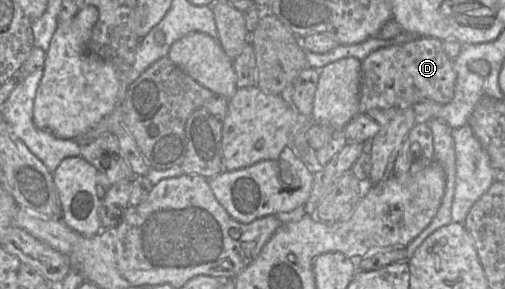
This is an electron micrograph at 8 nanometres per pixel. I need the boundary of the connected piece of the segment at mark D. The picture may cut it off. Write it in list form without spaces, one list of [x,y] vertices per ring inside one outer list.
[[[419,37],[404,44],[379,48],[362,61],[360,80],[360,112],[373,108],[412,106],[417,101],[434,101],[439,104],[449,103],[455,93],[457,74],[453,61],[443,50],[443,41],[438,38]]]

